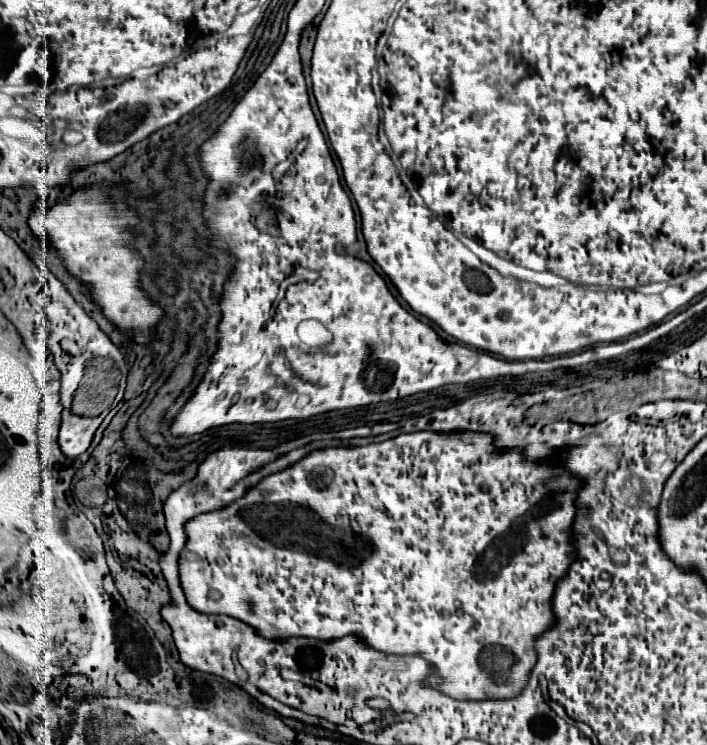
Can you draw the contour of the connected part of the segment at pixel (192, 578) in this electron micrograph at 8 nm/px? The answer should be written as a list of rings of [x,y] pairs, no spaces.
[[[417,431],[417,433],[397,435],[383,443],[369,443],[369,445],[357,447],[357,449],[339,447],[339,449],[313,451],[307,457],[303,457],[299,463],[287,467],[285,471],[263,479],[257,487],[249,489],[249,493],[245,497],[241,497],[239,501],[229,505],[225,511],[197,515],[197,519],[191,519],[185,525],[189,539],[187,539],[185,551],[181,553],[181,559],[179,559],[181,585],[185,587],[185,595],[193,609],[197,609],[201,613],[225,613],[229,617],[241,619],[241,621],[249,623],[251,627],[255,627],[265,637],[275,639],[275,635],[281,635],[281,639],[287,639],[287,635],[305,635],[305,637],[317,637],[317,639],[337,639],[341,635],[355,633],[355,635],[361,635],[371,647],[377,647],[377,651],[425,655],[425,659],[429,659],[429,663],[433,663],[437,667],[435,675],[431,677],[433,687],[441,687],[441,691],[449,691],[449,695],[457,695],[457,699],[485,699],[485,695],[497,695],[501,699],[507,699],[507,697],[519,695],[521,687],[525,687],[525,683],[527,683],[529,667],[533,667],[533,659],[537,659],[533,655],[533,639],[537,639],[537,635],[541,635],[541,631],[545,627],[549,627],[549,619],[553,619],[553,613],[549,611],[549,599],[553,597],[553,583],[557,583],[557,579],[561,575],[565,575],[565,567],[569,567],[569,559],[573,559],[573,547],[569,547],[567,535],[569,535],[569,523],[573,523],[573,495],[577,495],[577,483],[573,483],[573,479],[557,479],[557,481],[541,479],[541,475],[549,475],[549,473],[553,473],[553,471],[541,471],[541,467],[533,467],[533,463],[531,465],[525,463],[525,459],[521,459],[521,451],[495,453],[491,435],[473,435],[473,433],[441,435],[441,433],[433,433],[433,431]]]

